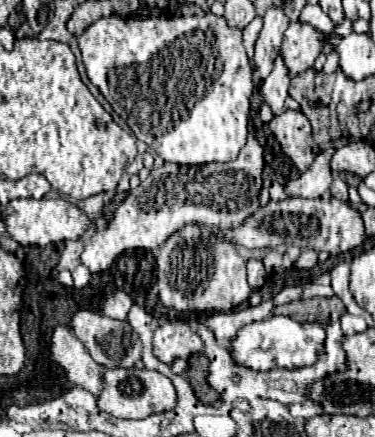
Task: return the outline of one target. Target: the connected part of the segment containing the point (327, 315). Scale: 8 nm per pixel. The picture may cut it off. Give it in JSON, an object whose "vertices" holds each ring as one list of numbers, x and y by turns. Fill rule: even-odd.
{"vertices":[[314,297,310,301,292,301,292,303,286,303,282,307,274,307,272,313,274,315,286,315,294,321,316,321,320,325,328,325,330,321,338,321,342,317,342,313,346,311,344,303,338,299,338,297,330,297,330,299,324,299,324,297]]}

